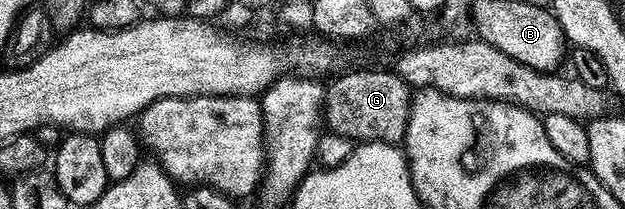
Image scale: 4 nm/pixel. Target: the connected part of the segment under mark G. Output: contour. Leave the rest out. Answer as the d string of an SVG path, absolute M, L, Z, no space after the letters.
M360 68L353 72L344 72L336 75L335 80L330 85L329 83L325 88L325 124L328 129L337 134L341 134L345 138L356 142L362 142L364 144L393 144L396 146L402 145L407 139L407 127L409 126L409 120L411 118L411 101L413 99L412 89L408 84L401 79L401 77L393 70L387 70L387 72L379 72L375 68Z

